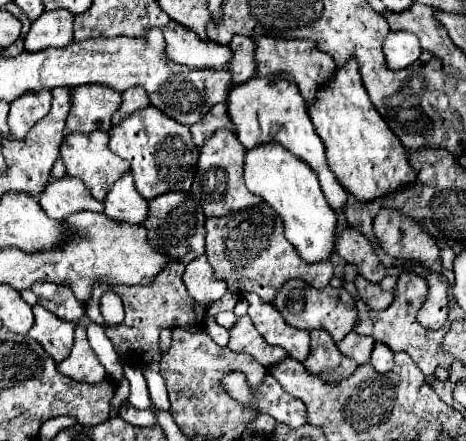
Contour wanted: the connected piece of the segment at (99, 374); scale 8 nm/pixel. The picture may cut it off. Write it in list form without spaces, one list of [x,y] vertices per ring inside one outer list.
[[[78,324],[76,326],[76,338],[74,338],[74,348],[66,360],[58,364],[58,370],[78,382],[90,382],[96,384],[102,378],[106,378],[104,366],[98,362],[94,350],[88,344],[86,338],[86,326]]]

